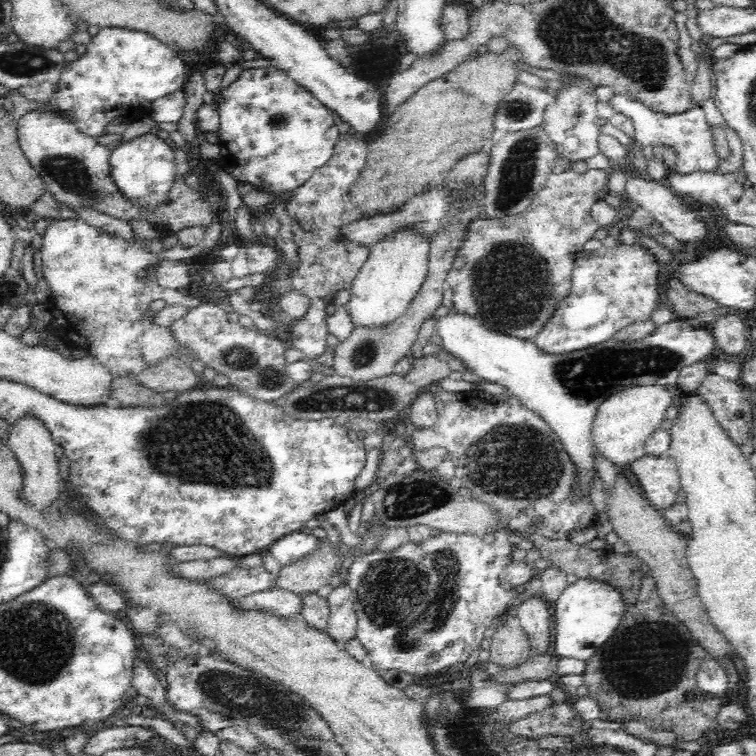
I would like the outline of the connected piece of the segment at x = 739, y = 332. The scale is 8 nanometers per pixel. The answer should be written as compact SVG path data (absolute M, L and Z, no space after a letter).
M724 314L724 316L716 316L712 320L712 324L708 326L710 332L716 336L720 348L722 348L722 354L740 354L744 352L748 340L746 340L746 334L748 334L748 326L746 326L746 316L744 314Z

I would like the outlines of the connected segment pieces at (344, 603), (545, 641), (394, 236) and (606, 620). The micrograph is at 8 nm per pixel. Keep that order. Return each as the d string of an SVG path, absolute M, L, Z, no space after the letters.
M340 582L330 592L330 608L332 616L328 626L324 628L334 640L338 640L342 646L348 644L348 640L356 638L356 612L354 612L354 590L348 588L348 582Z
M540 594L526 598L518 606L518 626L526 630L530 636L534 652L548 650L550 644L550 628L552 628L552 616L548 610L548 600L544 600Z
M404 222L404 228L394 228L376 246L370 248L368 260L360 268L350 296L350 314L356 324L378 324L392 322L404 314L410 302L420 292L430 270L432 236L420 228L418 222Z
M578 578L574 584L568 584L566 590L556 600L556 614L554 614L554 654L558 658L576 658L588 660L598 646L602 646L616 628L620 626L628 604L622 598L622 592L604 582L594 578Z

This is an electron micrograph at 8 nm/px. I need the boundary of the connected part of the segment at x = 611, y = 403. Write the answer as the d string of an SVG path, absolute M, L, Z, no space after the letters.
M628 386L616 394L610 394L596 410L592 420L592 436L596 450L612 460L618 466L628 466L646 456L648 438L660 428L660 422L666 420L666 410L676 402L676 388L672 386Z

